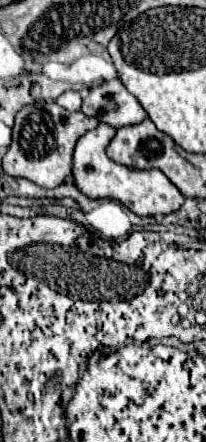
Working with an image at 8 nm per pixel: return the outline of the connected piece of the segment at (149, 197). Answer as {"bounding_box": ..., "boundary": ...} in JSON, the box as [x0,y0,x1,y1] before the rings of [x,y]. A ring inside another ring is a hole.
{"bounding_box":[73,124,185,216],"boundary":[[[99,124],[95,130],[83,134],[75,146],[73,154],[73,178],[75,186],[89,198],[111,198],[127,206],[137,216],[157,216],[171,214],[181,208],[185,196],[177,190],[177,186],[161,172],[161,170],[137,170],[121,166],[107,158],[105,148],[109,140],[115,136],[115,128],[107,124]]]}

